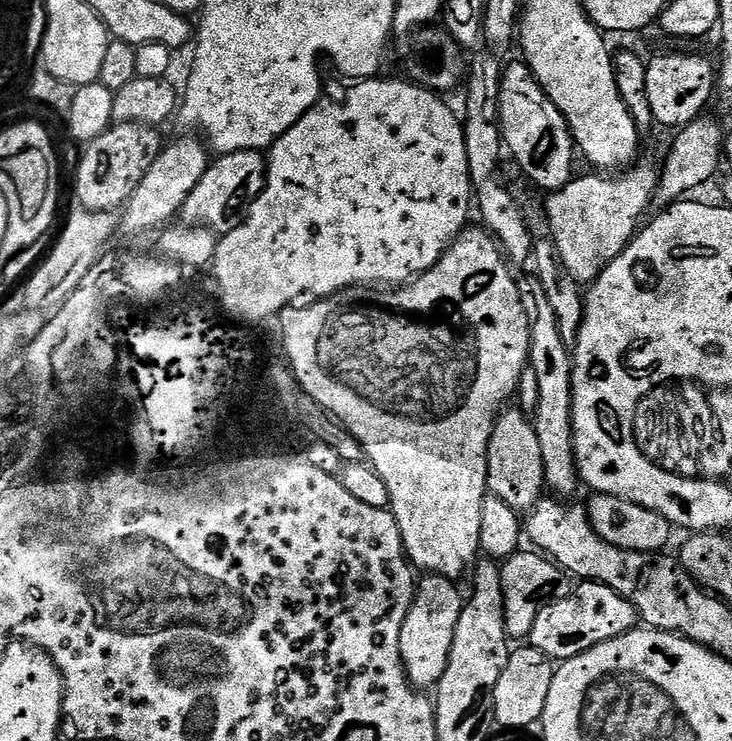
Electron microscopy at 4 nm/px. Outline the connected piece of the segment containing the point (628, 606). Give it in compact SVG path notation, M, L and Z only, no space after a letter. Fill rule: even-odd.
M580 582L577 585L567 594L545 604L538 618L534 618L531 647L546 654L553 662L574 658L602 642L610 642L610 638L618 638L634 630L641 623L636 605L610 586L591 582Z

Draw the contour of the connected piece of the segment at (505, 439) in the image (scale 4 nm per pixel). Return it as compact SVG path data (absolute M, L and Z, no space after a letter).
M519 410L501 412L488 447L488 492L524 514L540 501L545 488L542 450L538 446L535 423Z

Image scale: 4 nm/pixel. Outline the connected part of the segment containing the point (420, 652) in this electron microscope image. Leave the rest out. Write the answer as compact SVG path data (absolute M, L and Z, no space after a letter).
M425 575L417 583L416 596L412 600L410 610L406 614L406 622L402 622L402 638L400 653L408 681L417 690L432 690L439 684L442 674L446 674L446 662L450 662L450 646L454 646L454 630L458 630L458 618L462 618L466 600L455 588L453 581L446 576Z

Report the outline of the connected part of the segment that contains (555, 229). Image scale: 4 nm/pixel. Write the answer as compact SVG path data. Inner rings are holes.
M640 163L613 175L616 176L613 180L608 174L577 175L565 188L551 193L547 197L548 205L543 205L560 264L580 286L591 285L616 256L621 256L641 227L644 211L653 207L658 168Z

